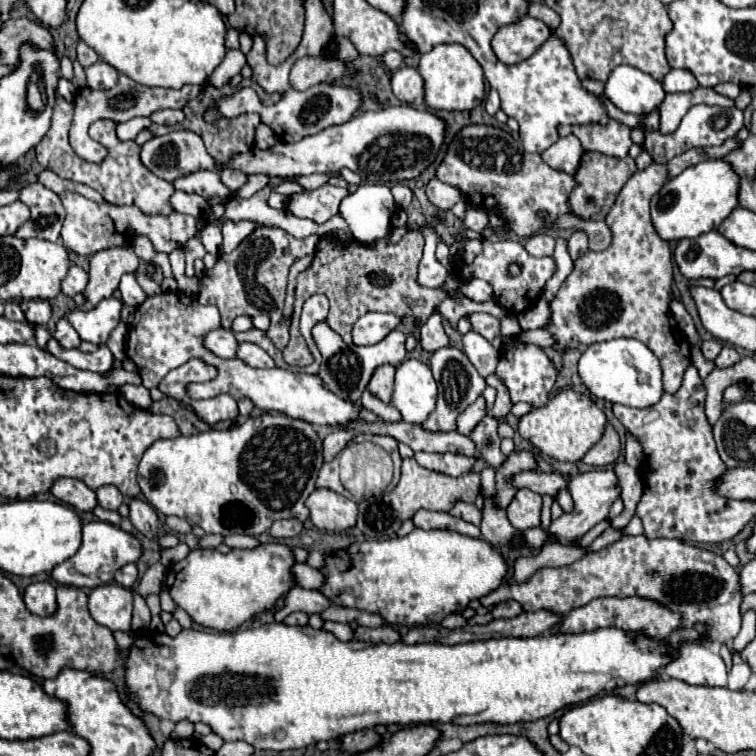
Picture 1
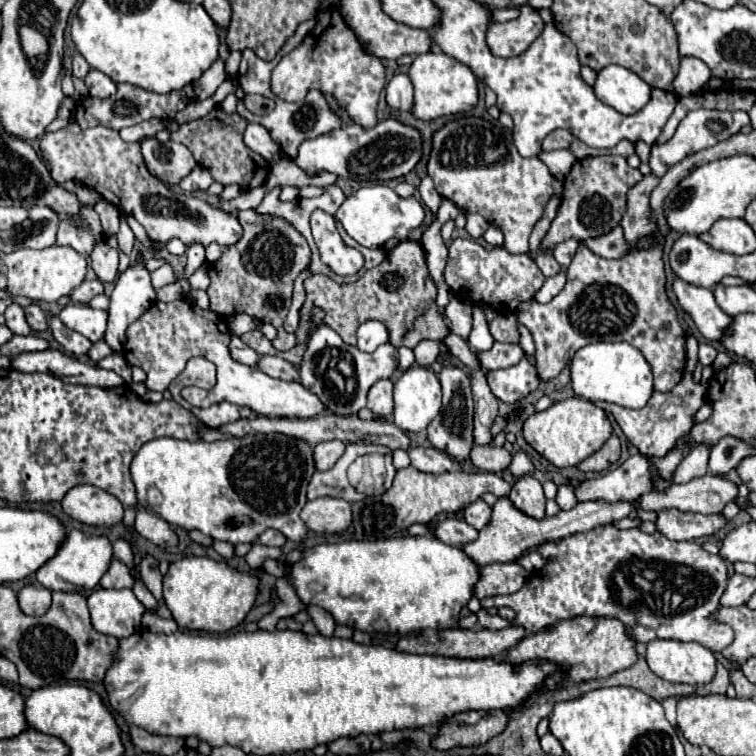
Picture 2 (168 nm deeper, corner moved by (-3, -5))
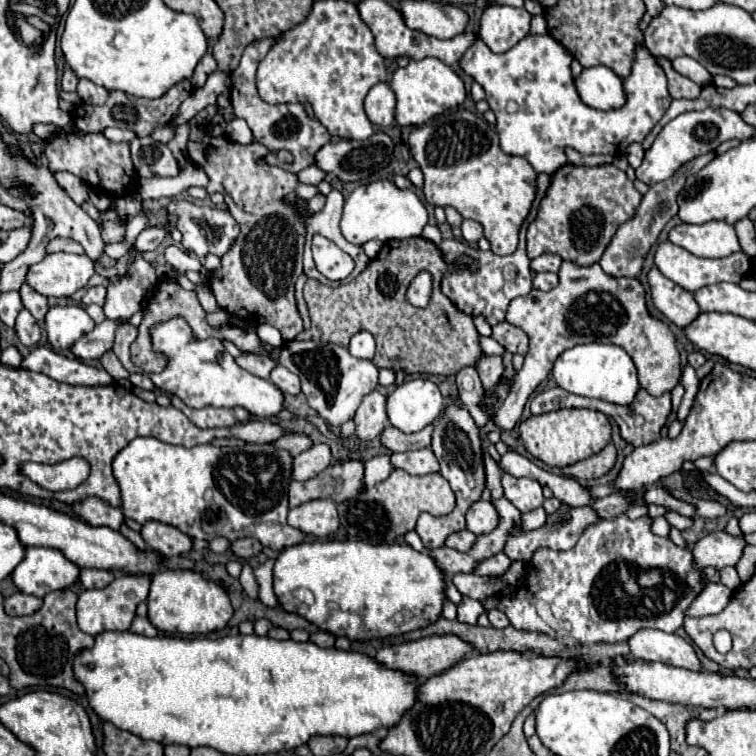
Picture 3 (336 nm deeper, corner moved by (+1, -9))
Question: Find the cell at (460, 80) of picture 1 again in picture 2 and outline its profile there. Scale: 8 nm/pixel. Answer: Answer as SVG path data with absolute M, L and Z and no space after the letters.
M429 51L417 55L409 67L409 79L415 89L415 103L413 103L415 119L431 121L443 115L467 113L477 105L477 79L473 71L441 51L439 53Z

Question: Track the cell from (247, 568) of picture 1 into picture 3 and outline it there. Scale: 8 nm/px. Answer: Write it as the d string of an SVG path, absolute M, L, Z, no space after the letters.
M167 569L163 573L155 573L147 605L151 623L155 623L155 627L165 633L205 635L223 629L233 617L233 607L227 591L219 583L189 569Z

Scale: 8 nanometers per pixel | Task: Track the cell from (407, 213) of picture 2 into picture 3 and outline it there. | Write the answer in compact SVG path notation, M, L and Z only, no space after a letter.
M375 181L369 185L357 187L347 199L341 217L341 231L347 241L355 245L365 245L371 239L391 241L391 239L409 239L419 237L427 225L427 209L411 189L397 189L391 181Z

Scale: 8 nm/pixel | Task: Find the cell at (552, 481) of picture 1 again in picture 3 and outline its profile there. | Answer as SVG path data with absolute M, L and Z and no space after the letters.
M395 469L385 481L377 483L357 495L355 499L343 501L337 505L341 525L347 529L347 537L351 541L365 541L365 543L393 543L397 537L405 535L407 531L415 529L419 513L427 511L431 515L449 515L455 507L455 495L449 483L439 475L409 475L403 469Z

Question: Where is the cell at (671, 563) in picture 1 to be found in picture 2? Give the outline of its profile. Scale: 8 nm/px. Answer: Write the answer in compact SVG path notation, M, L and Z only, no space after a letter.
M603 525L603 527L597 527L589 533L575 533L575 535L569 535L557 543L543 543L539 545L539 553L547 559L545 567L539 569L537 573L533 573L527 583L517 591L517 593L511 593L511 595L495 595L495 597L487 597L481 601L481 607L483 609L489 609L489 607L511 607L517 617L513 619L513 625L519 625L523 627L527 633L535 633L535 631L545 631L549 627L553 627L555 623L563 621L563 619L573 619L573 617L581 617L581 615L587 615L587 617L611 617L611 619L619 619L625 627L627 627L627 635L631 635L631 639L635 639L637 643L637 651L641 651L641 647L645 647L649 641L653 639L675 639L675 641L697 641L705 647L709 647L711 651L723 651L727 645L731 645L733 641L733 629L725 623L717 623L717 621L711 621L709 615L713 611L719 609L719 597L721 593L725 591L727 587L727 567L725 567L725 561L719 557L719 555L711 555L707 551L703 551L699 547L699 543L695 541L671 541L667 539L665 535L661 533L643 533L641 529L617 529L615 525Z

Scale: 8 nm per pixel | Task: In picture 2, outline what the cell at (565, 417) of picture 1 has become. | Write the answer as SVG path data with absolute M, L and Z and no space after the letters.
M579 397L557 401L549 409L531 415L523 423L525 441L555 467L579 465L583 459L593 455L609 439L609 435L611 421L607 419L607 413L593 405L591 401Z

